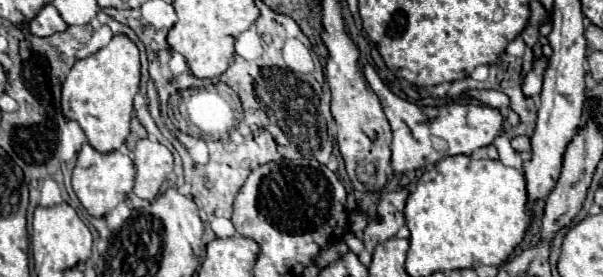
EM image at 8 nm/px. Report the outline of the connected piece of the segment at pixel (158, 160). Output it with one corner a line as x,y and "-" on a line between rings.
138,140
134,148
134,166
136,166
136,182
134,194
152,202
162,186
162,182
172,172
172,154
158,140

